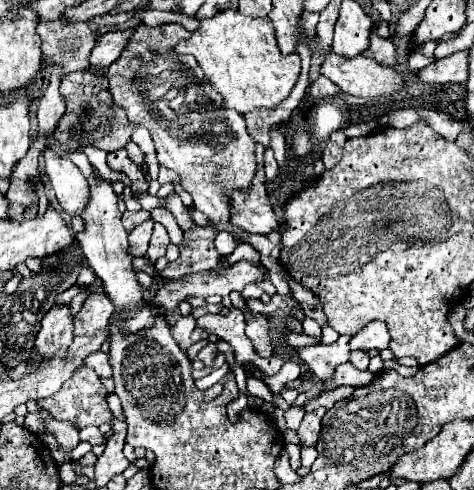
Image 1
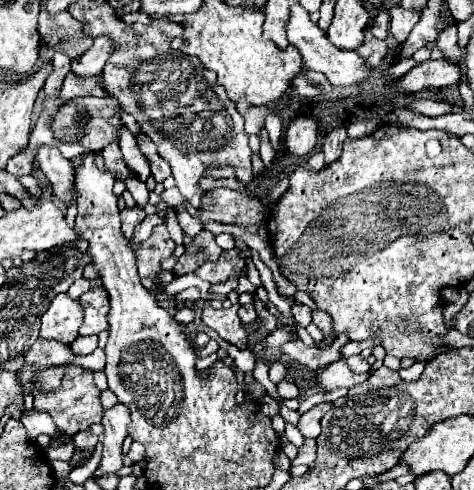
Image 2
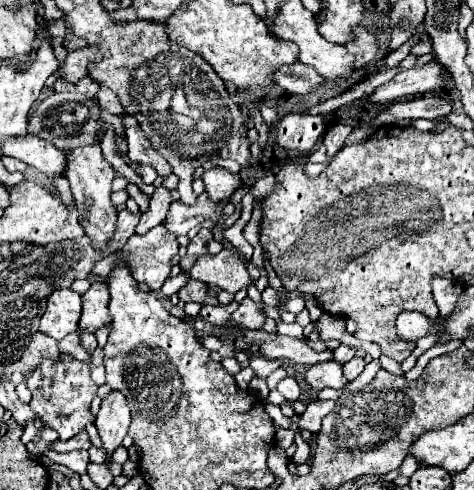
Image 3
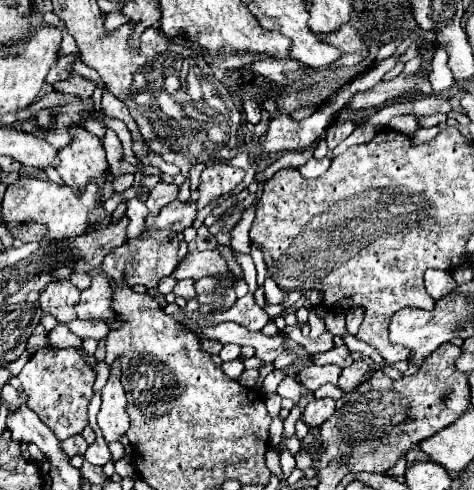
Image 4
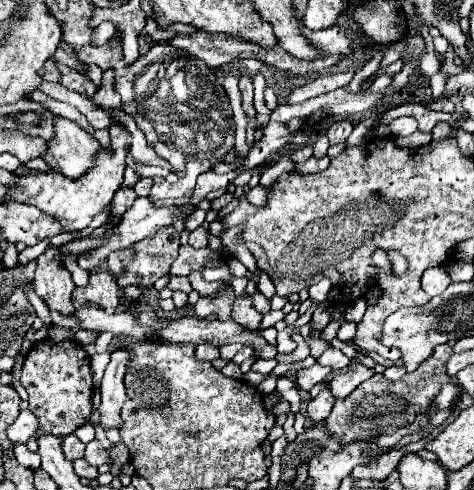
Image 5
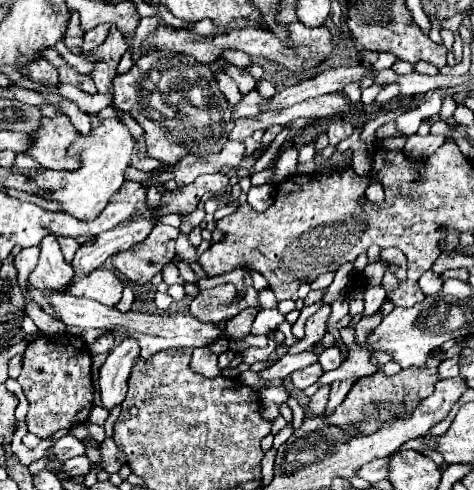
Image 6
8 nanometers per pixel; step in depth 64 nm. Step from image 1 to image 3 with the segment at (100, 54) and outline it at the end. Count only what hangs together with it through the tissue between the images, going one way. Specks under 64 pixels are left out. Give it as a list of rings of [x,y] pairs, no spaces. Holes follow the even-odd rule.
[[[80,48],[80,50],[74,50],[74,52],[68,52],[62,68],[58,68],[58,78],[64,78],[68,82],[76,82],[80,80],[82,76],[88,74],[86,70],[86,64],[90,58],[96,60],[96,56],[100,56],[94,48]]]

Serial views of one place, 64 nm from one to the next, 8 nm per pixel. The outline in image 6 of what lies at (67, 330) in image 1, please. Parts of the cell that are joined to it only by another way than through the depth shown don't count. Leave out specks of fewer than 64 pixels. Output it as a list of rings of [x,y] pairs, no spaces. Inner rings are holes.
[[[44,236],[40,242],[40,260],[30,272],[30,282],[40,290],[66,290],[72,276],[74,270],[64,260],[56,236]]]

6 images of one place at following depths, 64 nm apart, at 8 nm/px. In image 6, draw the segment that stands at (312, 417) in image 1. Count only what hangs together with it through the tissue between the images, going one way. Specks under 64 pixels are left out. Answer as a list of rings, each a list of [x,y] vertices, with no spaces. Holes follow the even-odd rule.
[[[330,386],[318,388],[318,392],[310,398],[310,404],[308,404],[312,414],[316,414],[316,416],[324,414],[324,408],[326,408],[326,402],[328,402],[328,394],[330,394]]]

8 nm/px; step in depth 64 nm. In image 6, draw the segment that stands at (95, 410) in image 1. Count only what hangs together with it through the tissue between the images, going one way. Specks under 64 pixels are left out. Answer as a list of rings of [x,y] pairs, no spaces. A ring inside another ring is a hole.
[[[38,336],[34,338],[24,352],[22,360],[22,372],[18,376],[18,382],[24,390],[24,396],[28,400],[28,416],[26,416],[26,426],[28,432],[46,438],[58,432],[60,428],[72,428],[76,424],[82,424],[88,420],[90,410],[94,406],[94,386],[92,386],[92,356],[86,348],[84,342],[78,346],[74,344],[60,344],[52,340],[50,336]]]

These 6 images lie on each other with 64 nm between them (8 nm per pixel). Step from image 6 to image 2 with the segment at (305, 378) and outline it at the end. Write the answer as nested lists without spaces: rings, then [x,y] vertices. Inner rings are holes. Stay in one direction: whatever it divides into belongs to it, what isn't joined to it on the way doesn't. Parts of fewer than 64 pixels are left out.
[[[336,360],[336,364],[328,364],[328,368],[320,368],[314,372],[314,380],[322,390],[336,390],[336,388],[352,388],[362,384],[368,374],[352,374],[344,360]]]

